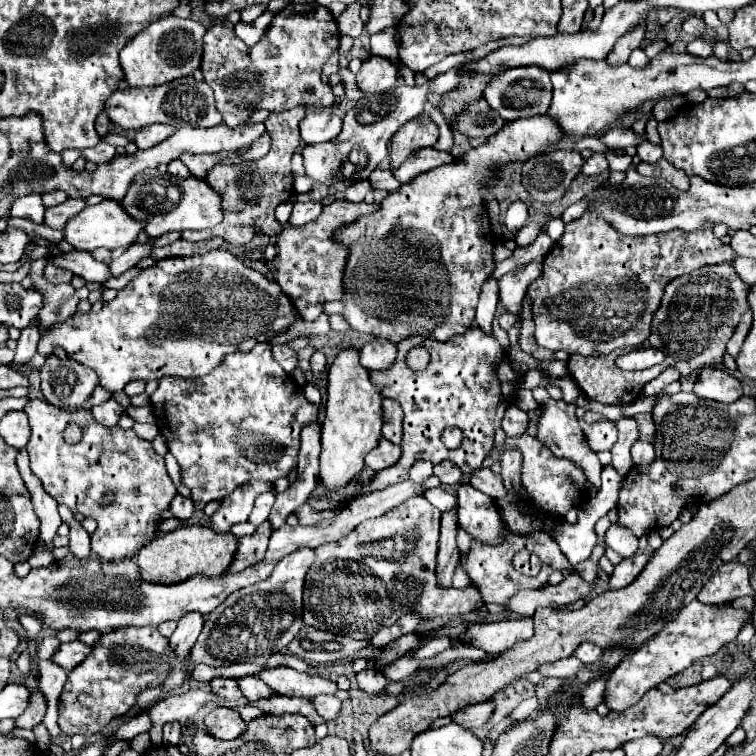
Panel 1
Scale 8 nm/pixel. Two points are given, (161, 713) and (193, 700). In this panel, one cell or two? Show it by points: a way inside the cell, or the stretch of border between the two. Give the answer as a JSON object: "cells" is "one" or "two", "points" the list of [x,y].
{"cells":"one","points":[[177,712]]}

